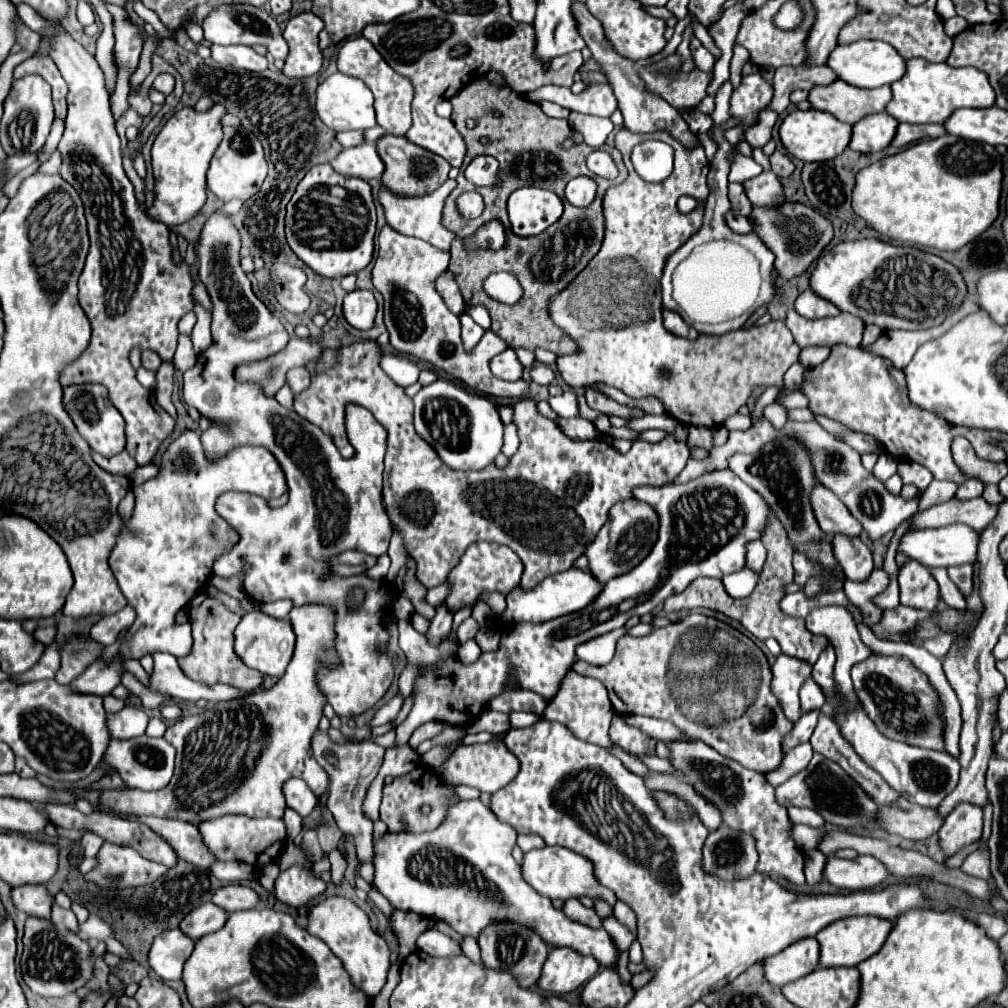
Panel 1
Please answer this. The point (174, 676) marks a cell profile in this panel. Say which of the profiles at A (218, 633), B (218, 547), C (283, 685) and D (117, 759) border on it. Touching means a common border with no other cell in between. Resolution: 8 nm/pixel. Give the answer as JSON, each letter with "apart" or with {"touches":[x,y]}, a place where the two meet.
{"A":{"touches":[209,684]},"B":{"touches":[166,652]},"C":{"touches":[232,699]},"D":"apart"}

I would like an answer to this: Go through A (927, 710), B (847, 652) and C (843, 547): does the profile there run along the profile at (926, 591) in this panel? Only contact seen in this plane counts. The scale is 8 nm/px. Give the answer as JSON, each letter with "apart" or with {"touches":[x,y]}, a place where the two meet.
{"A":"apart","B":"apart","C":"apart"}

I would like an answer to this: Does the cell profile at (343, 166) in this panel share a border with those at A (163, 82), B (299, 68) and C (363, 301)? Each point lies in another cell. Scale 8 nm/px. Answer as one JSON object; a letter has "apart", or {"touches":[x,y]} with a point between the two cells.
{"A":"apart","B":"apart","C":"apart"}

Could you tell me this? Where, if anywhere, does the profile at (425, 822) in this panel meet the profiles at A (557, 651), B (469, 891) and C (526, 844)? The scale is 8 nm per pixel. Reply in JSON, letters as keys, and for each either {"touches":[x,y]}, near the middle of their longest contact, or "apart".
{"A":{"touches":[381,800]},"B":{"touches":[428,829]},"C":"apart"}

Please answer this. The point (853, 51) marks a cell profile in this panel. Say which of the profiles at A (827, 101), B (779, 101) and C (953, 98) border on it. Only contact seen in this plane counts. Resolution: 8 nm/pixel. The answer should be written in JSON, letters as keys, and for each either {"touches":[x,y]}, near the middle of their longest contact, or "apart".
{"A":{"touches":[862,87]},"B":{"touches":[832,70]},"C":{"touches":[902,75]}}

